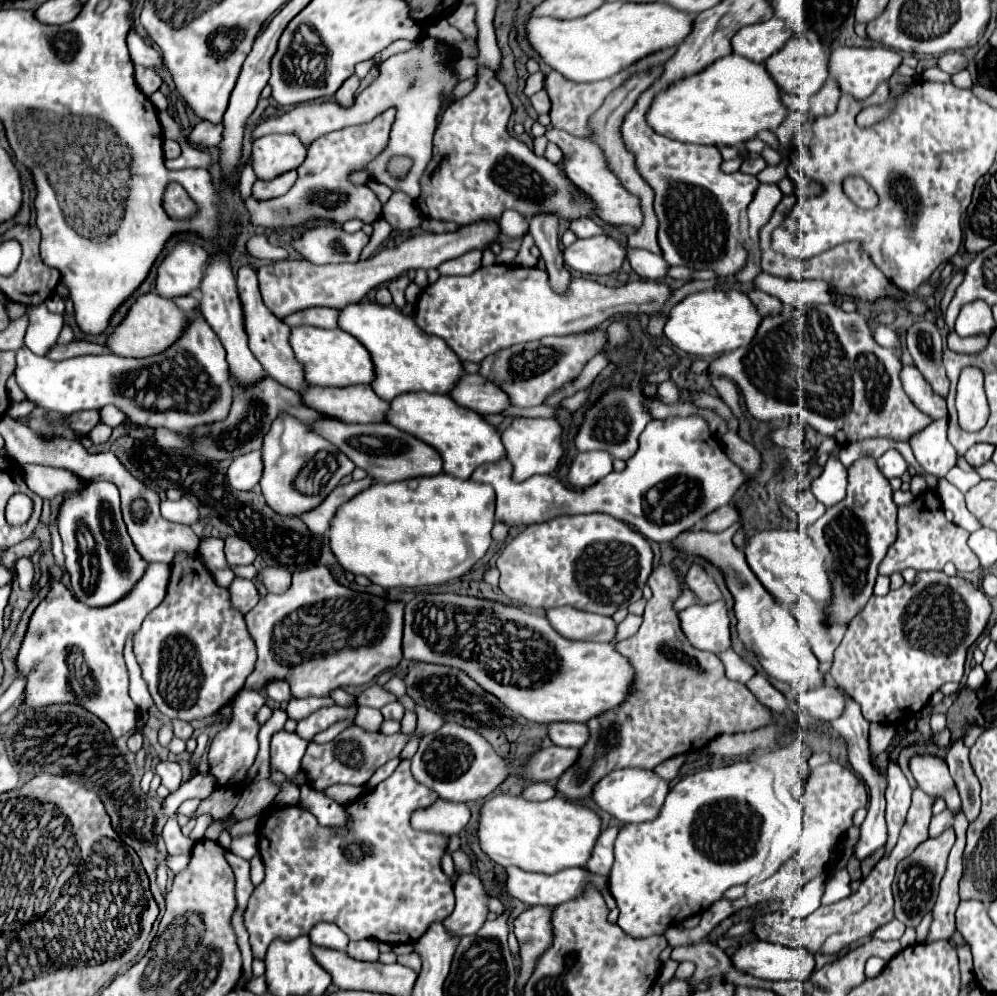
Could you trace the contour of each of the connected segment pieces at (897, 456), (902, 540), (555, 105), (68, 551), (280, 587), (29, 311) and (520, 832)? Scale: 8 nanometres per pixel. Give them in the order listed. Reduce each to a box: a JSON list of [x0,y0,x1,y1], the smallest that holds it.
[[878,450,908,478],[878,492,980,576],[546,52,670,136],[58,484,148,606],[254,566,292,594],[24,302,64,356],[478,796,602,874]]

